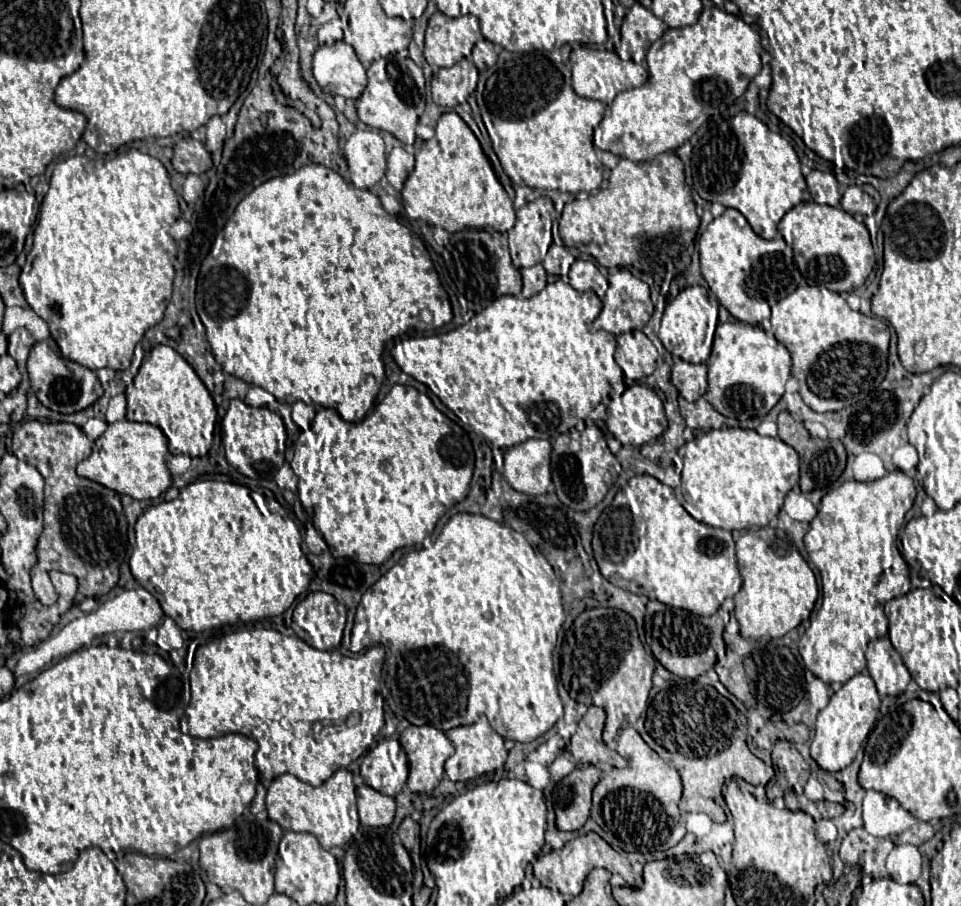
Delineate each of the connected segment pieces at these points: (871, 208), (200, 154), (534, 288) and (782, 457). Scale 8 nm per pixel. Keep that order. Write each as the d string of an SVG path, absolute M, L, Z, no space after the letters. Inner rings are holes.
M850 186L843 193L841 207L851 214L871 216L877 209L877 203L863 190L863 187Z
M185 137L175 143L173 153L175 155L173 155L171 163L173 163L175 171L179 171L183 175L189 175L189 173L201 175L211 169L211 155L207 153L207 149L201 141Z
M533 265L529 269L521 269L523 275L523 297L531 297L535 293L539 293L541 289L545 289L547 285L547 273L543 269L543 265Z
M745 429L709 431L683 449L682 506L697 521L727 531L765 527L783 507L785 495L799 481L797 451L779 437L761 437Z

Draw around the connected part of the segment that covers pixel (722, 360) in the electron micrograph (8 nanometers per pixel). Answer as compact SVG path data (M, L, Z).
M719 323L713 339L713 351L706 362L708 369L708 388L705 397L711 405L725 417L735 417L747 421L751 417L765 417L785 393L785 383L791 375L791 355L785 345L775 337L767 335L759 325L747 323Z

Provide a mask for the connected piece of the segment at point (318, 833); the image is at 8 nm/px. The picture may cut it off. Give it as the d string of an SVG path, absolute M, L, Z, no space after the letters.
M339 769L319 787L307 785L289 773L279 775L273 779L271 787L267 789L265 801L267 801L267 813L271 821L279 823L283 829L289 829L289 831L305 831L315 835L323 849L345 845L359 829L355 785L349 769Z

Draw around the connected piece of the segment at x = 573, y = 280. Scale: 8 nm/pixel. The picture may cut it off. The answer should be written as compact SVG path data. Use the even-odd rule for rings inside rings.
M577 259L568 274L569 285L577 291L595 291L603 299L607 291L607 279L599 273L598 266L590 260Z

